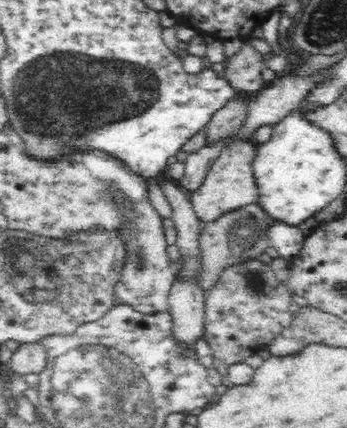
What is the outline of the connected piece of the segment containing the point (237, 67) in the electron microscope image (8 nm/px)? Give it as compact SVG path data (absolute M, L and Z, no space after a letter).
M245 43L235 55L231 55L225 65L224 78L235 89L244 95L252 96L264 88L263 70L267 66L261 52L256 52Z

